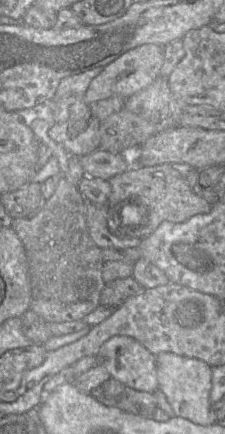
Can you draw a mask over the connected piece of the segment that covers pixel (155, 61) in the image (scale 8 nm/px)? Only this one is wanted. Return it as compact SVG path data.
M144 44L137 46L105 66L90 82L84 100L87 105L112 96L126 99L150 85L158 76L164 60L164 46L160 44Z

